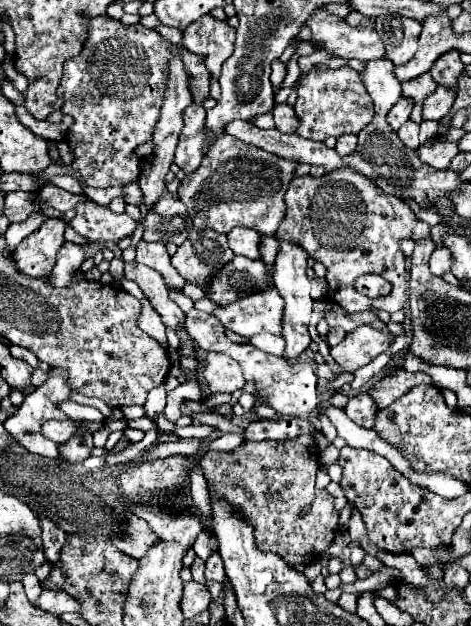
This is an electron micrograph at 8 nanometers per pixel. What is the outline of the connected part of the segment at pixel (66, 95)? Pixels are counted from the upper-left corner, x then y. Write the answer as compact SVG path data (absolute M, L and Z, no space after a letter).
M108 16L90 20L88 40L76 58L64 62L64 76L58 86L58 94L64 98L62 112L74 118L66 134L68 146L74 154L70 168L80 174L84 184L92 188L124 186L140 176L142 158L136 154L136 148L148 142L154 134L156 122L160 118L160 106L164 102L164 86L168 84L168 62L172 58L180 58L184 62L188 86L192 86L192 102L202 104L210 96L210 74L204 66L204 58L192 54L184 46L172 46L156 30L144 28L140 22L134 26L122 26L118 20L110 20Z

